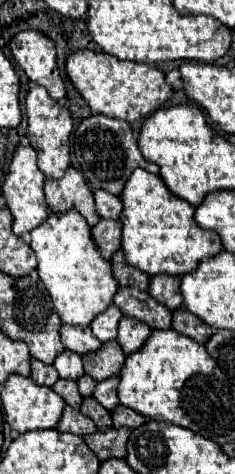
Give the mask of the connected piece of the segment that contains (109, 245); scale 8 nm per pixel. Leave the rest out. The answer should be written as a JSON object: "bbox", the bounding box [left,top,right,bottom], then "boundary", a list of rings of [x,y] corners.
{"bbox":[93,220,121,260],"boundary":[[[101,220],[97,226],[93,226],[93,238],[105,260],[111,260],[121,248],[121,226],[121,220]]]}

